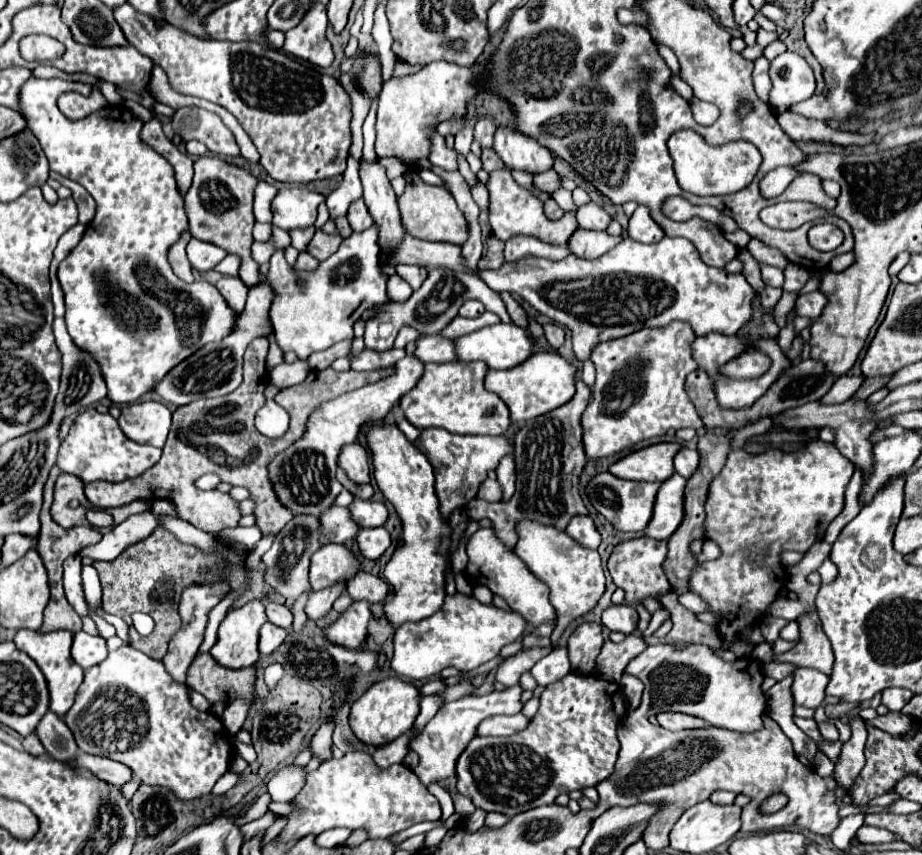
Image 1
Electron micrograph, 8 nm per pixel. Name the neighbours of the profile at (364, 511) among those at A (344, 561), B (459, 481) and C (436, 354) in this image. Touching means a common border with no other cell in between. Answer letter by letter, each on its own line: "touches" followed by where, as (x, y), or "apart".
A: apart
B: apart
C: apart

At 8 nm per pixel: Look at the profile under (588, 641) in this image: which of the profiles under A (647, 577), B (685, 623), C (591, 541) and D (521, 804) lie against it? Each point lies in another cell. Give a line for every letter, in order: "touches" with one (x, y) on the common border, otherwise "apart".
A: apart
B: apart
C: apart
D: touches (581, 673)

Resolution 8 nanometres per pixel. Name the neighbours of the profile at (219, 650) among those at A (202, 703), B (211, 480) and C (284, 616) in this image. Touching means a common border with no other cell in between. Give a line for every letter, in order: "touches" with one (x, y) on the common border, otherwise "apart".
A: apart
B: apart
C: touches (265, 611)

